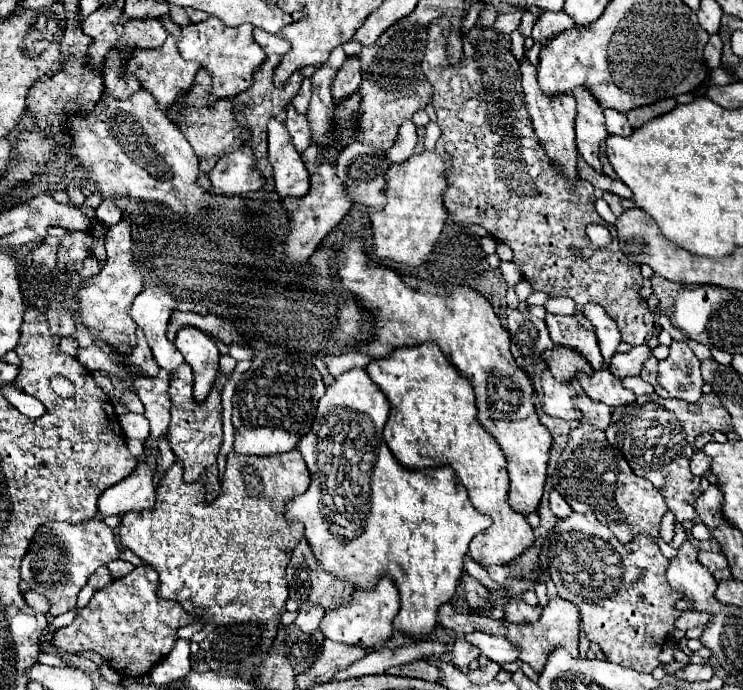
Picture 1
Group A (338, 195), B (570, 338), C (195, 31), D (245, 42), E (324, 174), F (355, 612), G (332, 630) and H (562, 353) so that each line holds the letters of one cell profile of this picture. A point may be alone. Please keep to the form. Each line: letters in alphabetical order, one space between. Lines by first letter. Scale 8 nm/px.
A E
B
C D
F G
H

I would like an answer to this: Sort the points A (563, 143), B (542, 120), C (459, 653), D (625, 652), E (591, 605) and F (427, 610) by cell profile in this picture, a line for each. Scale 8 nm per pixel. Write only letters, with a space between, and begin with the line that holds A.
A B
C
D E
F

